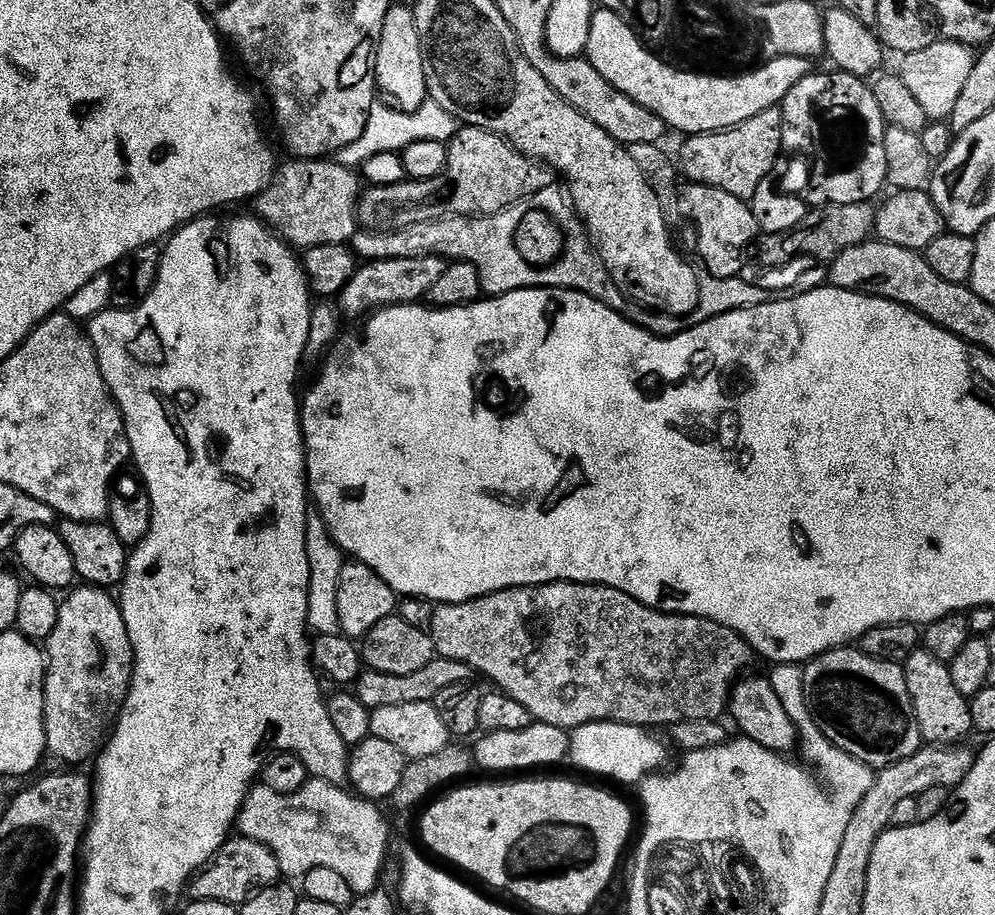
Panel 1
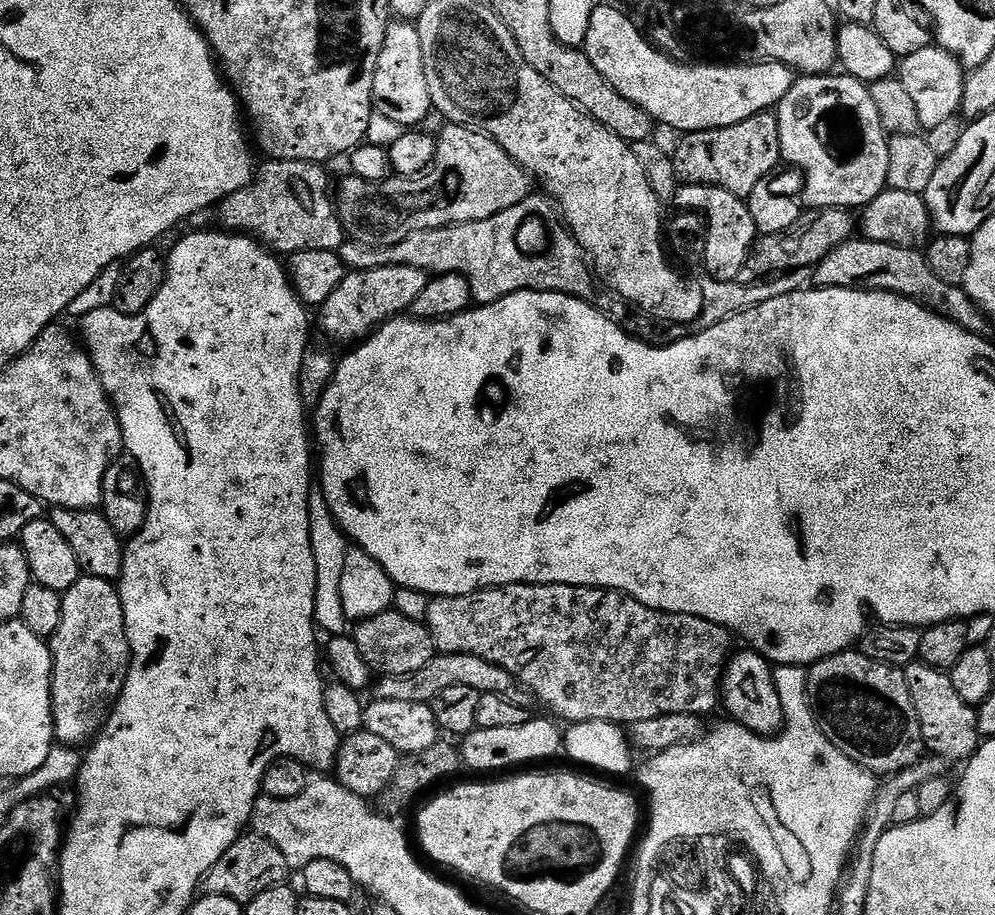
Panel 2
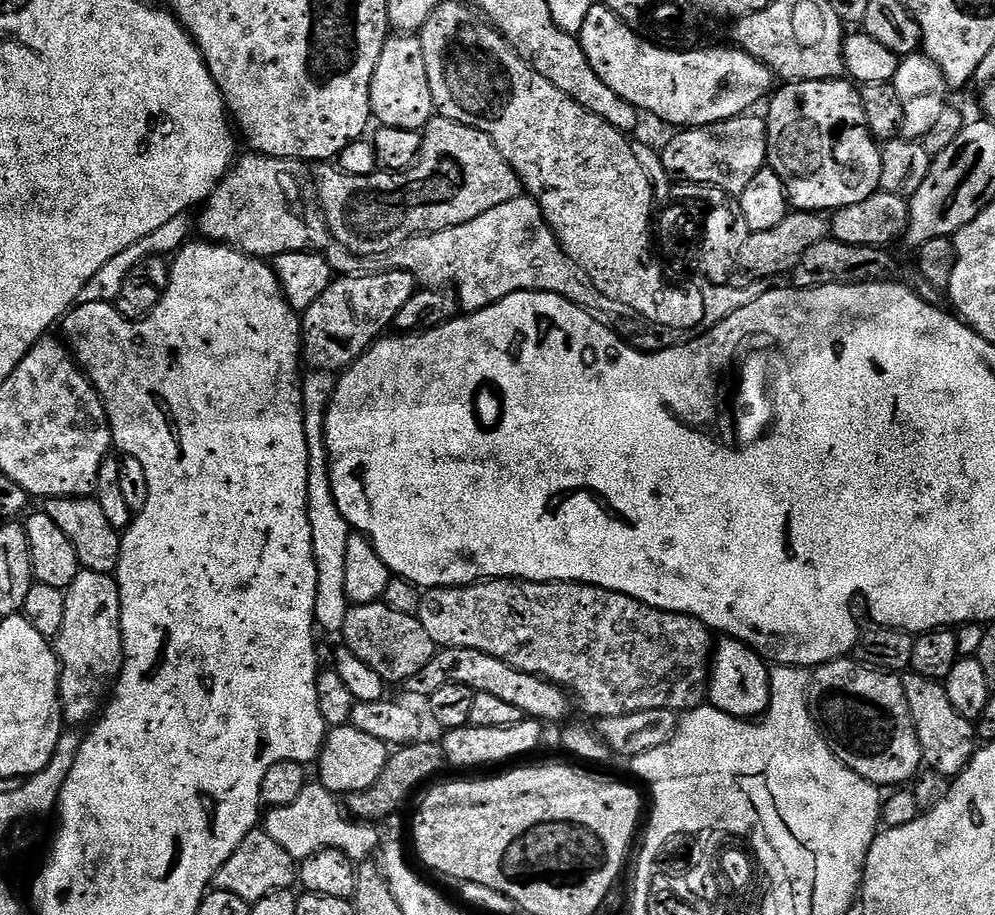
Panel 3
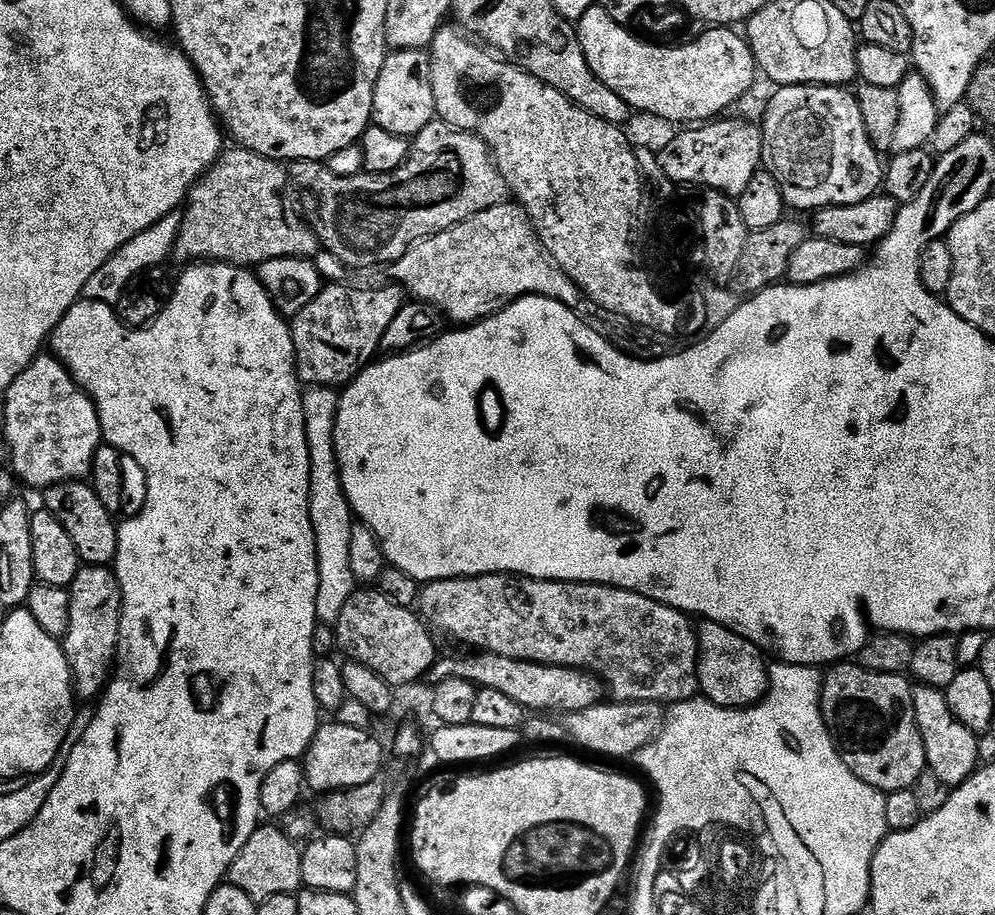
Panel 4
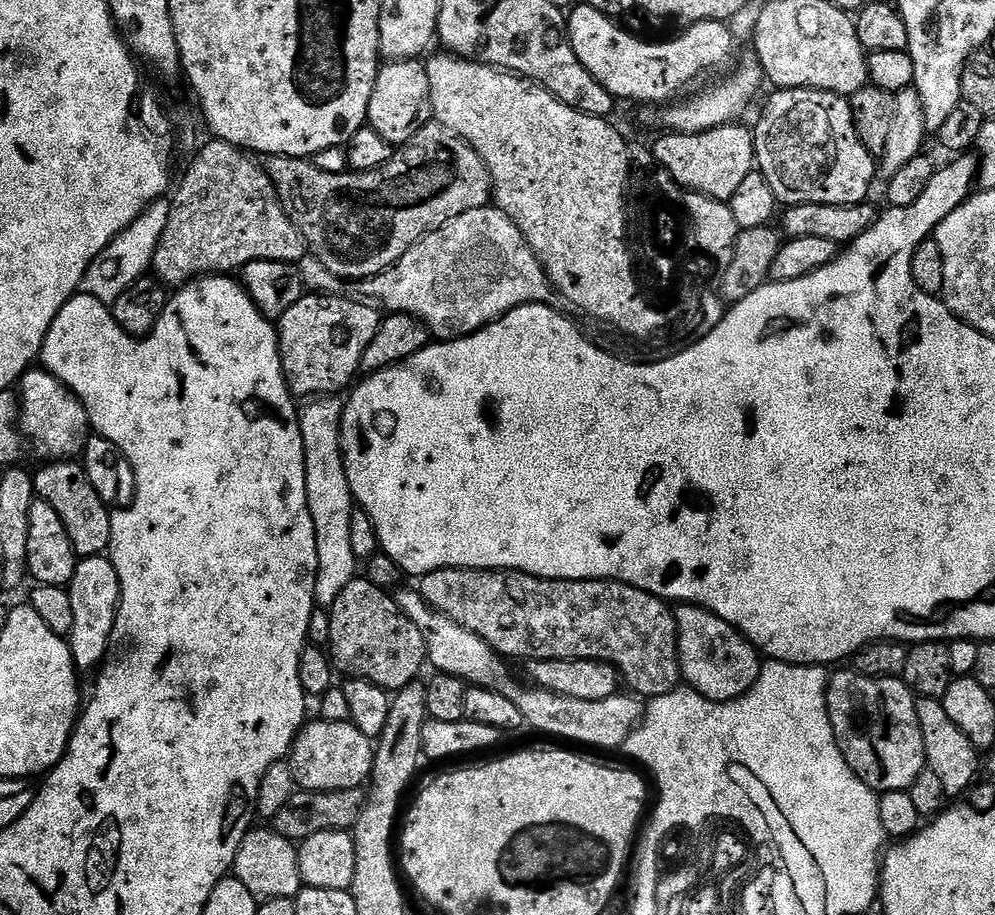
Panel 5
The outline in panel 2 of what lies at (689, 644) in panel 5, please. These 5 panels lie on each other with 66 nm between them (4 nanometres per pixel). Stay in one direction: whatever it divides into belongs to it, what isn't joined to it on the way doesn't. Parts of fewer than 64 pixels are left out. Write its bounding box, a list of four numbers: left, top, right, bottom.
[720,651,784,736]

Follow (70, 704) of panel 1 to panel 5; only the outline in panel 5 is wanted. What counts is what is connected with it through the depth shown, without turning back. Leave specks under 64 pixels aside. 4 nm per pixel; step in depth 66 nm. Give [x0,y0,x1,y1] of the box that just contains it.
[67,555,120,673]

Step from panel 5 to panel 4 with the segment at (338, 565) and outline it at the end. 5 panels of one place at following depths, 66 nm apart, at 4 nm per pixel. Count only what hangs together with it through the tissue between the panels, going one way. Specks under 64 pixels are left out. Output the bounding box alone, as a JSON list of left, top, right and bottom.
[304,386,358,625]

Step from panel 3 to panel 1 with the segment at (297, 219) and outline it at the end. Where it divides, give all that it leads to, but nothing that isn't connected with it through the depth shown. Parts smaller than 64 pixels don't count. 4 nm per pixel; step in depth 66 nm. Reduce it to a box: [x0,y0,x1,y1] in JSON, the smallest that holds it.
[255,158,362,250]

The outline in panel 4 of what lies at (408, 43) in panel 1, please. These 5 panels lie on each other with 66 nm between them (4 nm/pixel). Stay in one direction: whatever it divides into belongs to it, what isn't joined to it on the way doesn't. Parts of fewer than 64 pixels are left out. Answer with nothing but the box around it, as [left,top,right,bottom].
[372,48,437,138]

